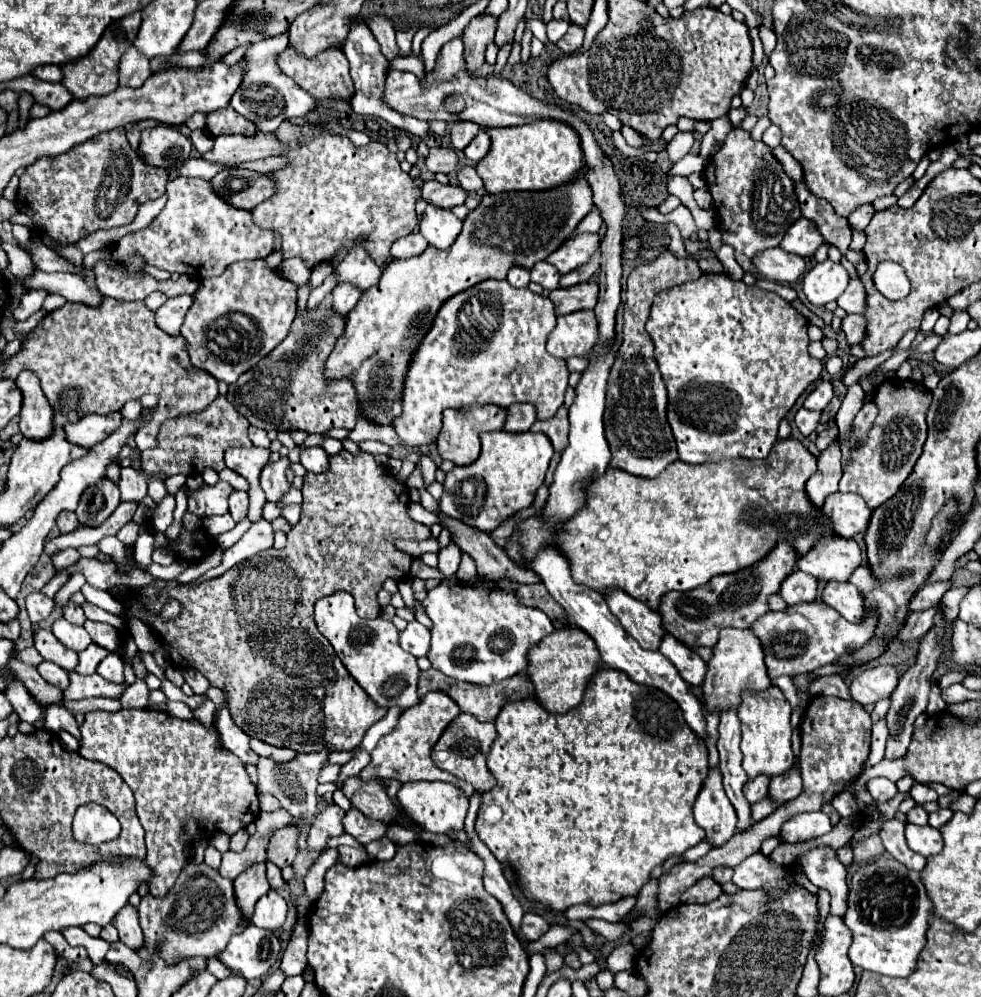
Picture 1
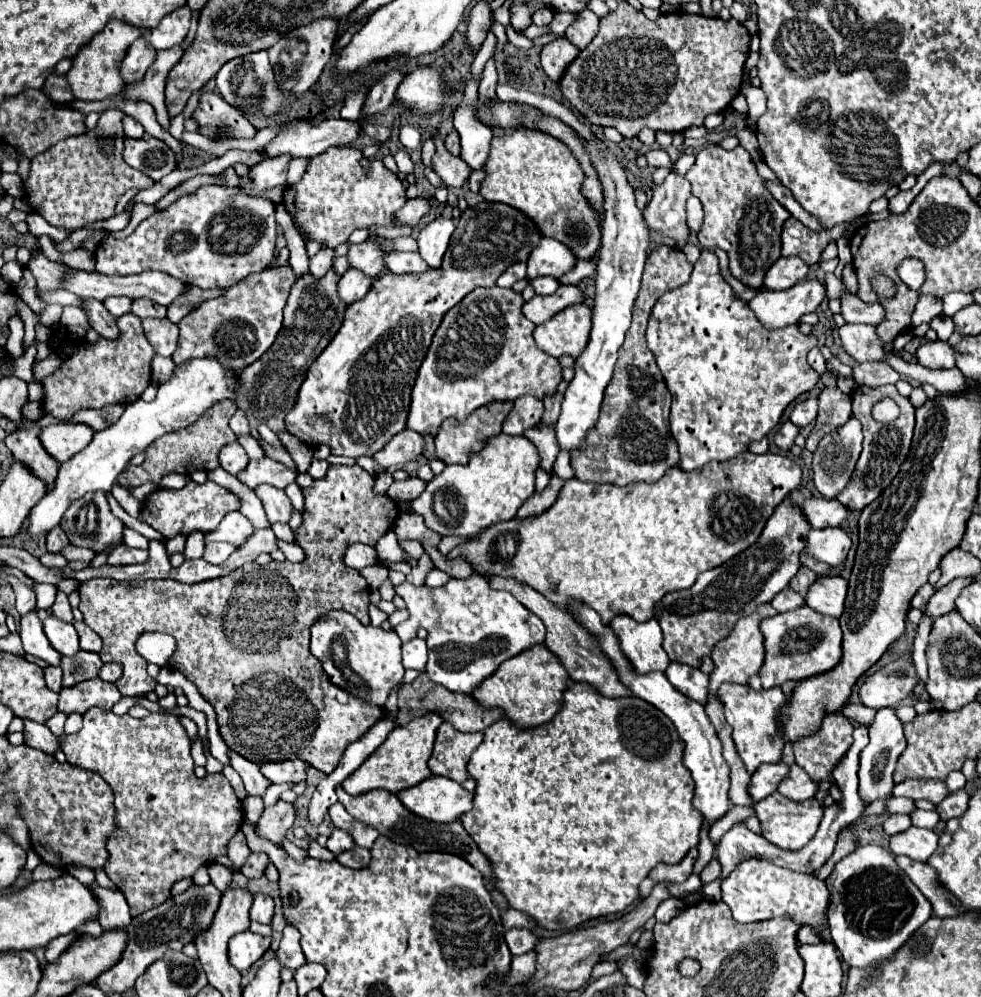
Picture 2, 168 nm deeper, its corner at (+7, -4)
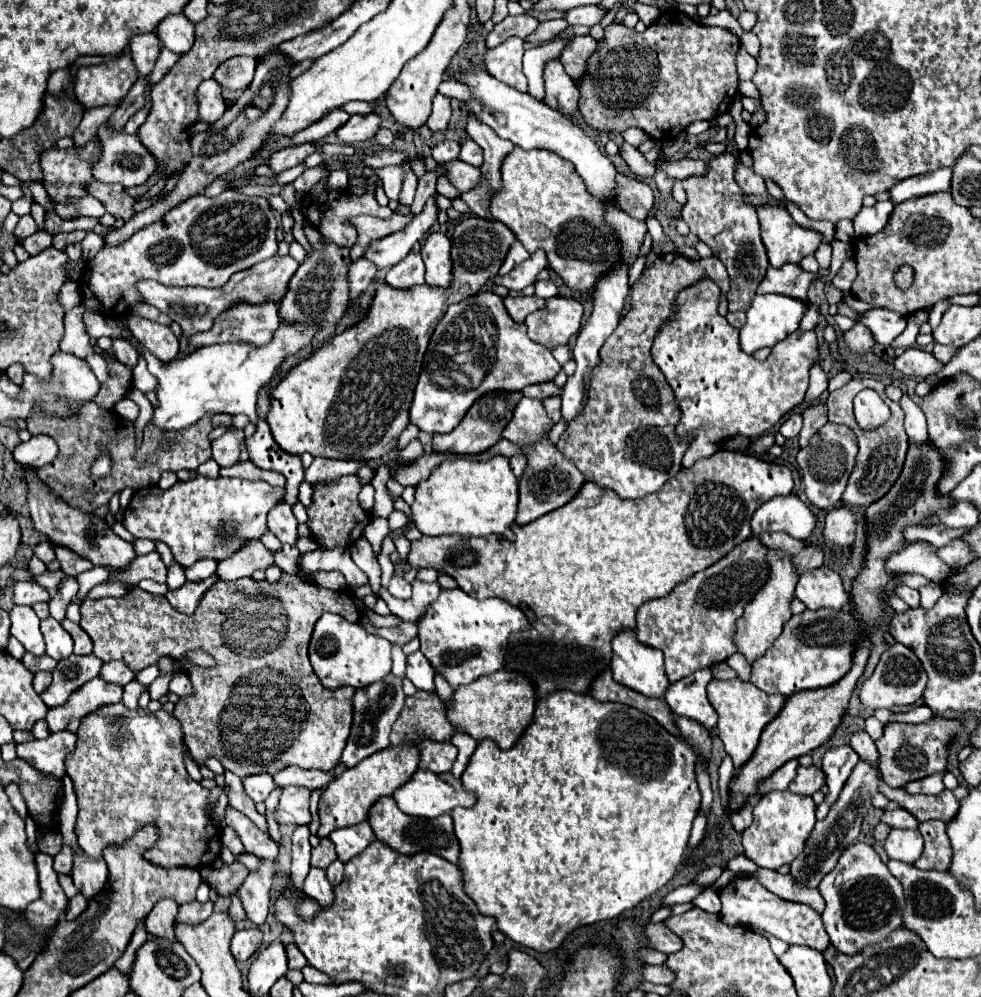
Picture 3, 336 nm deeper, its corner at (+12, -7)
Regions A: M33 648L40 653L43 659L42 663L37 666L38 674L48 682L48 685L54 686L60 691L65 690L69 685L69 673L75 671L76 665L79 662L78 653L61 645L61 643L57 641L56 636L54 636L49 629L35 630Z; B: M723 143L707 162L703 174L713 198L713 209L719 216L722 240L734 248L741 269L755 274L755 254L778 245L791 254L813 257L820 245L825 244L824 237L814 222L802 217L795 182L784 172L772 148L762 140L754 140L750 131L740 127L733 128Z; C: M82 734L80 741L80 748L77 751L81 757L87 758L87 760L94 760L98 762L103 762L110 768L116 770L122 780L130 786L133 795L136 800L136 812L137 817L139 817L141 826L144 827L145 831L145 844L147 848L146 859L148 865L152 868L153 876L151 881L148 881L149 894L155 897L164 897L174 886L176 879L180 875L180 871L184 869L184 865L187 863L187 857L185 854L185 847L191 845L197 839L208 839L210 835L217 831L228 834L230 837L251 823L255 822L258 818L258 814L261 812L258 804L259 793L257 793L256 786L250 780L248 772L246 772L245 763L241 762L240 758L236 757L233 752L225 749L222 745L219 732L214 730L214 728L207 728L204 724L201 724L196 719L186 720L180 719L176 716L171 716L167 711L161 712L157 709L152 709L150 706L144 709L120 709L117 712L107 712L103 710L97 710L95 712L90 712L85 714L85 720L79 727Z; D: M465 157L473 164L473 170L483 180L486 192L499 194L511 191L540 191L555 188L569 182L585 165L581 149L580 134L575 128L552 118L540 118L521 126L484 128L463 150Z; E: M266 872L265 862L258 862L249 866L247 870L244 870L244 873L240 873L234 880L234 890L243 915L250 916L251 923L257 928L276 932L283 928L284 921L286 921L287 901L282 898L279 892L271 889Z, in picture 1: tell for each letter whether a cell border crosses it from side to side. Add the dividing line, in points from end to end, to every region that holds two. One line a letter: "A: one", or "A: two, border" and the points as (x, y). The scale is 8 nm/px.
A: two, border (43, 661), (47, 660), (56, 663), (69, 672)
B: two, border (801, 217), (786, 230), (778, 242), (779, 244)
C: one
D: two, border (483, 130), (490, 140), (489, 150), (473, 164)
E: two, border (270, 888), (255, 903), (250, 916)

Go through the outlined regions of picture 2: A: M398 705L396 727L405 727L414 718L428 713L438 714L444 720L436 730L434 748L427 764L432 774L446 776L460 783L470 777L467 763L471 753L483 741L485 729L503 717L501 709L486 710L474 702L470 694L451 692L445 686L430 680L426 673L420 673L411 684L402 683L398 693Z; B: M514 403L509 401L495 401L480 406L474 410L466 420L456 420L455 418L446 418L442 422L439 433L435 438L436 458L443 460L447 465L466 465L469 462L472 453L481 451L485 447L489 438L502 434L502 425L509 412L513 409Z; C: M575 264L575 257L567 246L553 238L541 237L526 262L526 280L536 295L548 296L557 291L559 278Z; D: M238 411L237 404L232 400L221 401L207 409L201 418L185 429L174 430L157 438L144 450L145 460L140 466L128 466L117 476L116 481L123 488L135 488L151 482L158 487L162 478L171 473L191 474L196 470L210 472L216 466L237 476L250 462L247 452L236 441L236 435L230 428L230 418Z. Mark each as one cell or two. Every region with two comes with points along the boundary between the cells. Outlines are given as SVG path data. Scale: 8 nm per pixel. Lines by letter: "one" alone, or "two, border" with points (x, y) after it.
A: two, border (443, 721), (447, 721), (457, 730), (464, 732), (480, 731), (482, 733)
B: one
C: two, border (558, 279), (554, 276), (541, 275), (527, 280)
D: two, border (235, 441), (225, 443), (220, 448), (217, 454), (217, 461), (220, 464)

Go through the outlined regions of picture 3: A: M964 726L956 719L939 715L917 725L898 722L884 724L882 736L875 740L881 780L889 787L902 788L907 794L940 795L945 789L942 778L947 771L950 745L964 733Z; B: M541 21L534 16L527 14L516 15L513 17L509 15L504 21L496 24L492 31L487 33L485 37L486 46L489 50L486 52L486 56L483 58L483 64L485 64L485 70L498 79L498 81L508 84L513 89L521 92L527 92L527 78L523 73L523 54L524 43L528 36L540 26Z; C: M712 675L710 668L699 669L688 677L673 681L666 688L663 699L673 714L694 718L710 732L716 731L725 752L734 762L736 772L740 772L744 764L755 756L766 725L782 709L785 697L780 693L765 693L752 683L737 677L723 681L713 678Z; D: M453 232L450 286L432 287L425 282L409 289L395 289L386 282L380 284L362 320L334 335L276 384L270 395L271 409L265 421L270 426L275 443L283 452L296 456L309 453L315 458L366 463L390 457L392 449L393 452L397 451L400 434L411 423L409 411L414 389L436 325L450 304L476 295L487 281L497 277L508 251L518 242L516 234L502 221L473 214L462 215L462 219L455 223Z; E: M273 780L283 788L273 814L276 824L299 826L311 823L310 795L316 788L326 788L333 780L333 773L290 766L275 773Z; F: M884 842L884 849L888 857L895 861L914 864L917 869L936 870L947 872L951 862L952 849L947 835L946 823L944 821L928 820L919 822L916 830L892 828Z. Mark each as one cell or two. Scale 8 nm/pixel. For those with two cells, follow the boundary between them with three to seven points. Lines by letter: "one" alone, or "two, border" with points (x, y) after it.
A: two, border (942, 774), (935, 772), (906, 782), (902, 787)
B: two, border (524, 40), (517, 35), (509, 36), (489, 50)
C: two, border (712, 677), (706, 687), (706, 695), (707, 700), (716, 713), (716, 730)
D: one
E: two, border (282, 787), (294, 785), (312, 790)
F: two, border (917, 829), (920, 831), (923, 839), (923, 848), (921, 855), (912, 863)

